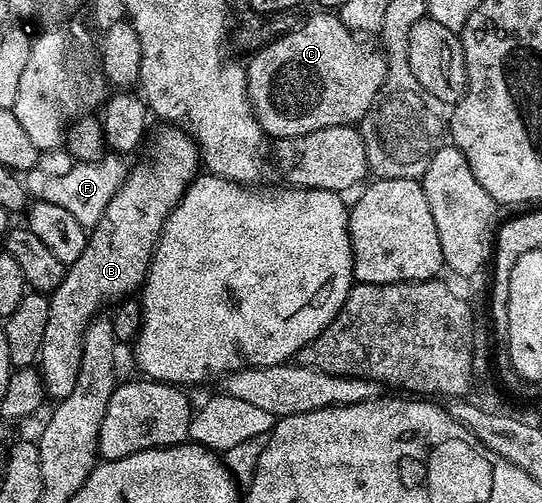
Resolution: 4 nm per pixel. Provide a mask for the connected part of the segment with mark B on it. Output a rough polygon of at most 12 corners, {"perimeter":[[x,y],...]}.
{"perimeter":[[162,126],[49,293],[45,395],[76,386],[84,330],[141,289],[198,145]]}

